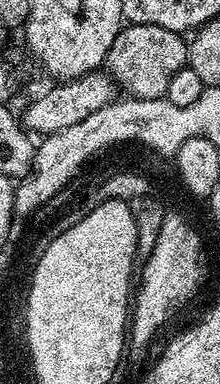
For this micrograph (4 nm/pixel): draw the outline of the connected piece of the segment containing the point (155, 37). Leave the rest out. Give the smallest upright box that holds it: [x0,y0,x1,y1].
[104,23,188,99]

